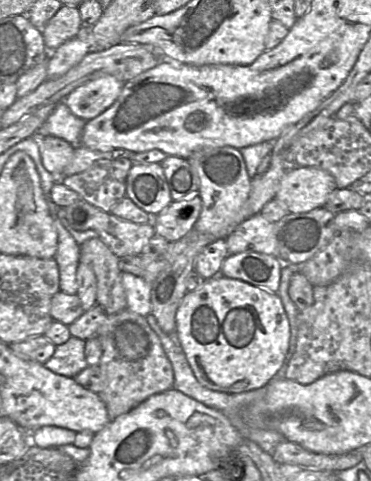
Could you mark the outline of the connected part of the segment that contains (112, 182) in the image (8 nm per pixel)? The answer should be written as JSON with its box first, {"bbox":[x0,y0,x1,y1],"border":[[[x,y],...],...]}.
{"bbox":[58,159,133,212],"border":[[[130,159],[100,160],[87,170],[58,178],[67,188],[105,212],[111,210],[126,196],[127,175],[133,163]]]}

